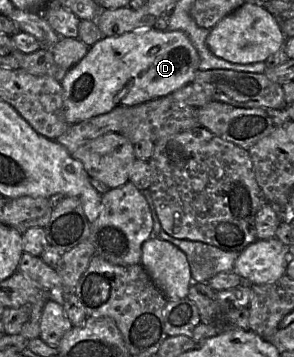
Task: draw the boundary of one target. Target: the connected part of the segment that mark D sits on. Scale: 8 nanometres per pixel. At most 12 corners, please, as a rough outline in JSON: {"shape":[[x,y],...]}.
{"shape":[[183,31],[103,37],[60,82],[69,124],[191,84]]}

